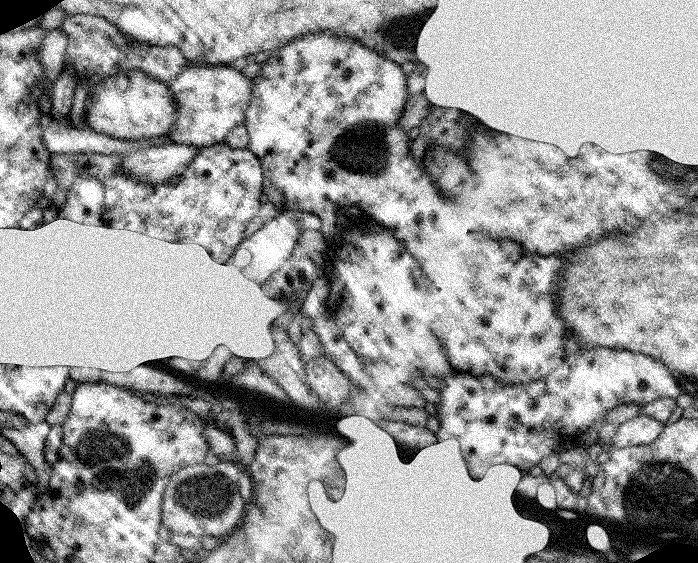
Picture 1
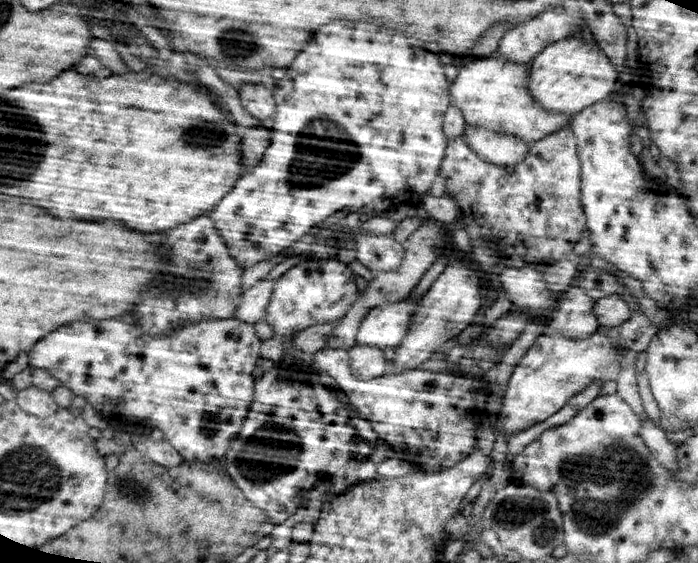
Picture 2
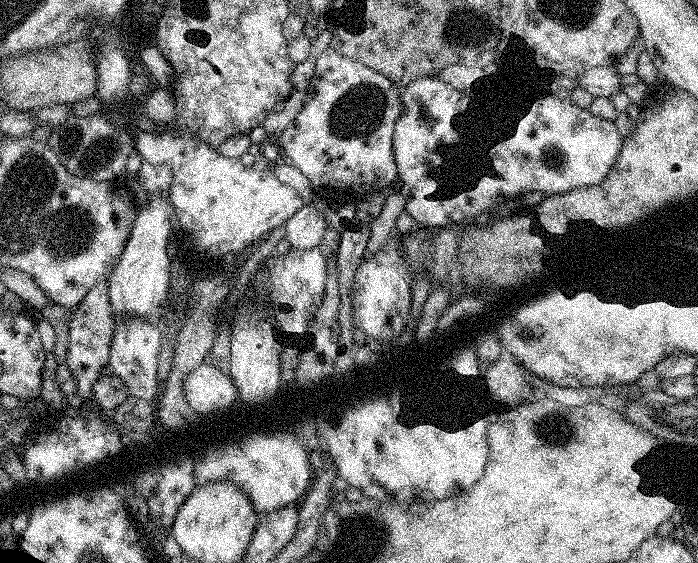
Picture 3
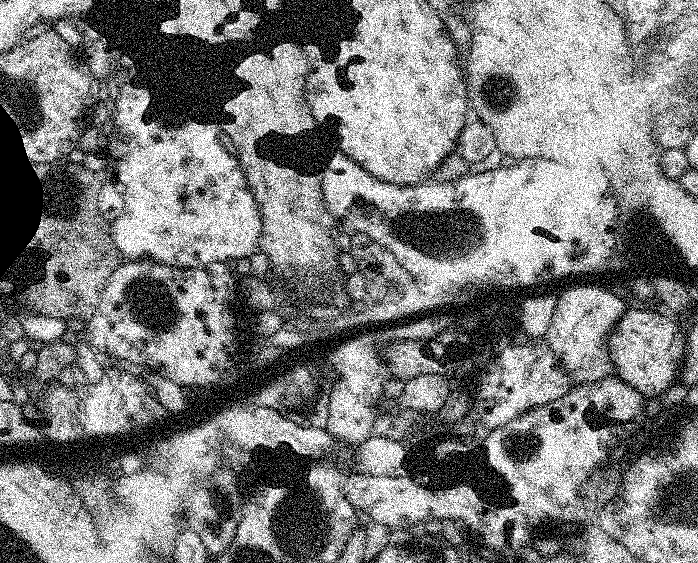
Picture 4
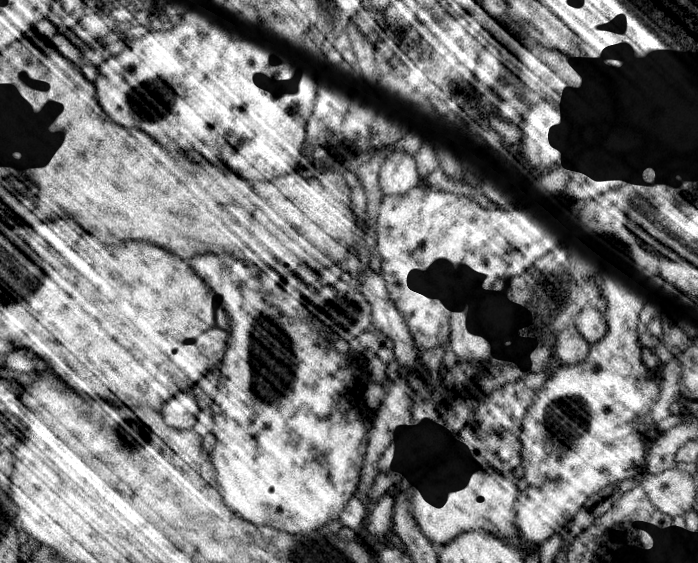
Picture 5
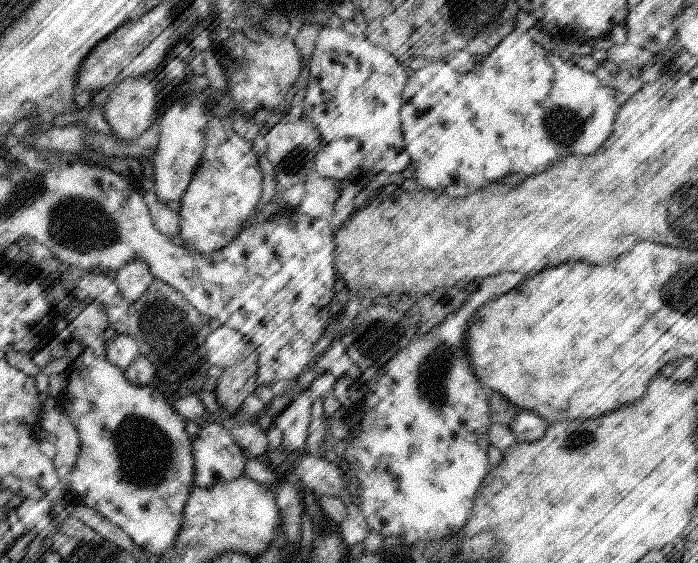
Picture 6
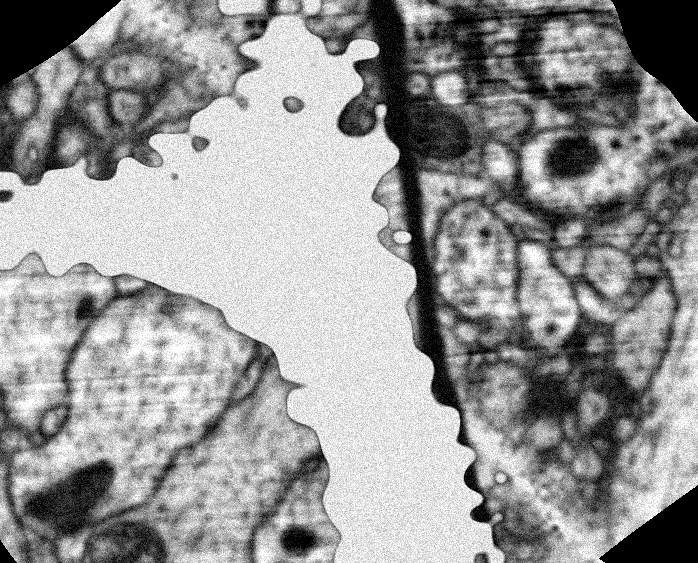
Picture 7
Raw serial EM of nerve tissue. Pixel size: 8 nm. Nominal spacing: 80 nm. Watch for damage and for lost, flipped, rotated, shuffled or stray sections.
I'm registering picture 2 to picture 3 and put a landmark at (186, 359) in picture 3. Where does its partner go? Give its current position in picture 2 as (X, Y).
(520, 310)

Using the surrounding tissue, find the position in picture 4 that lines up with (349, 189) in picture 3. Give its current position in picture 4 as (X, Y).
(237, 320)

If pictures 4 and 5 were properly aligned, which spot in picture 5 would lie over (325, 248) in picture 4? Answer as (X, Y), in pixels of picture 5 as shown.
(288, 246)

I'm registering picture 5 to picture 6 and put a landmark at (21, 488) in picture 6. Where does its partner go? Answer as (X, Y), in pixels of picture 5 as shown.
(692, 459)

